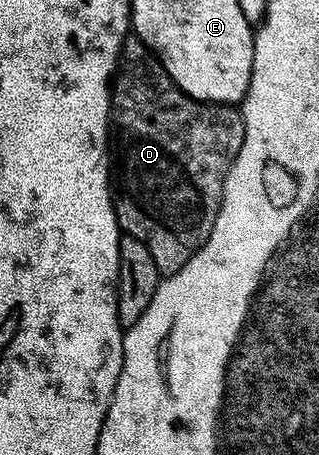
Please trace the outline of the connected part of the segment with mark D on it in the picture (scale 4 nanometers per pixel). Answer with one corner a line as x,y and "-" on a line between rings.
129,36
124,39
124,49
120,52
118,63
119,73
115,75
110,87
112,96
112,113
110,115
110,185
112,188
112,207
116,213
116,222
124,234
134,236
134,240
142,240
146,248
150,248
150,256
154,256
154,264
158,264
161,275
167,276
178,272
204,246
214,228
214,220
220,211
222,196
224,195
224,181
238,156
244,143
244,115
235,105
217,104
215,102
199,102
186,96
176,87
174,80
170,80
156,55
144,45
141,38

